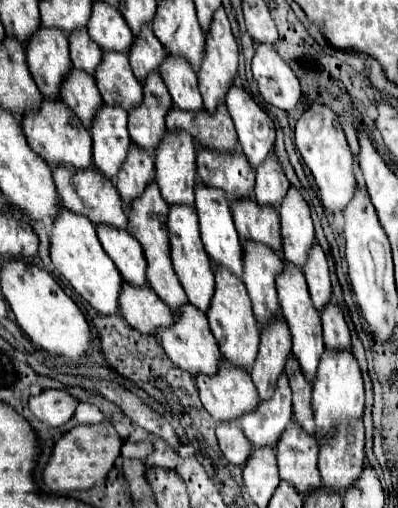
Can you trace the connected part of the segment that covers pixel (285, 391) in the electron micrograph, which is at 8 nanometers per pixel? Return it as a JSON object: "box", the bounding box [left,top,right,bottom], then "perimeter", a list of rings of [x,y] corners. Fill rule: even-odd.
{"box":[239,375,291,449],"perimeter":[[[285,375],[281,377],[281,383],[277,383],[277,391],[273,399],[259,403],[257,411],[253,415],[245,415],[239,421],[239,427],[243,429],[245,437],[249,439],[253,449],[269,447],[275,449],[277,441],[281,439],[281,433],[291,423],[291,391]]]}

